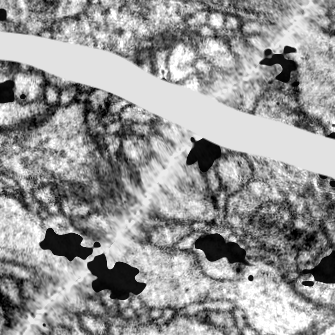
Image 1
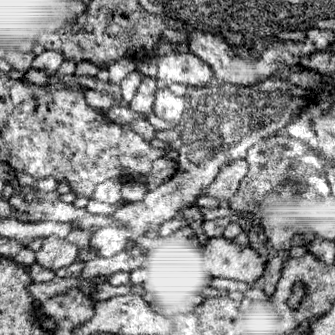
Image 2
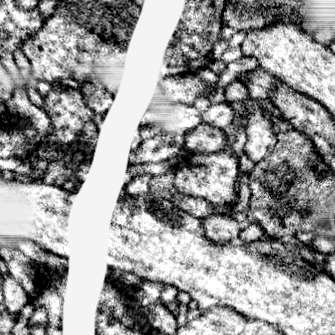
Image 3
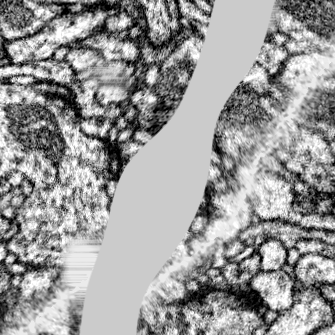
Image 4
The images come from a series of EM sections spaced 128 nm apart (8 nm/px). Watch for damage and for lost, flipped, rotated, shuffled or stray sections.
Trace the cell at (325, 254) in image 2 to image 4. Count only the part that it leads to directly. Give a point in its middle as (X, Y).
(313, 271)

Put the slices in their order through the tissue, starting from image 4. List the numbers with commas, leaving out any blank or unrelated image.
4, 2, 1, 3

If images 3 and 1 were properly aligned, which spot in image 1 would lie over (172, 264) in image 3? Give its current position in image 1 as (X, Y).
(152, 276)

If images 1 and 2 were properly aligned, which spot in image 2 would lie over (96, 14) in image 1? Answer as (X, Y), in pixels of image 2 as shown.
(92, 33)

